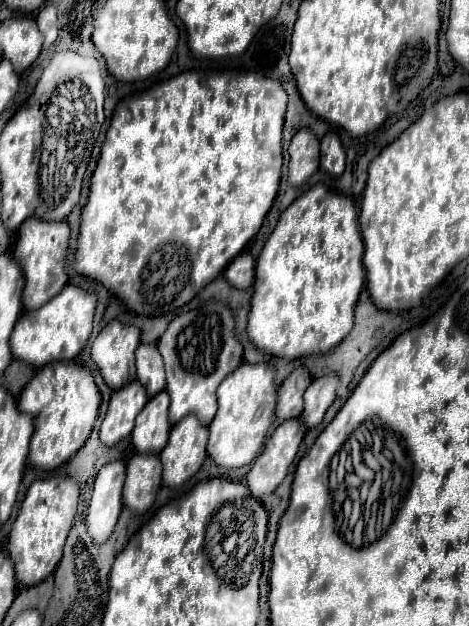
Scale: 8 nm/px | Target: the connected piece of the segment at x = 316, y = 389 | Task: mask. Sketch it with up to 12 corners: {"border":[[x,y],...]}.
{"border":[[324,375],[304,393],[306,429],[322,423],[336,399],[336,375]]}

